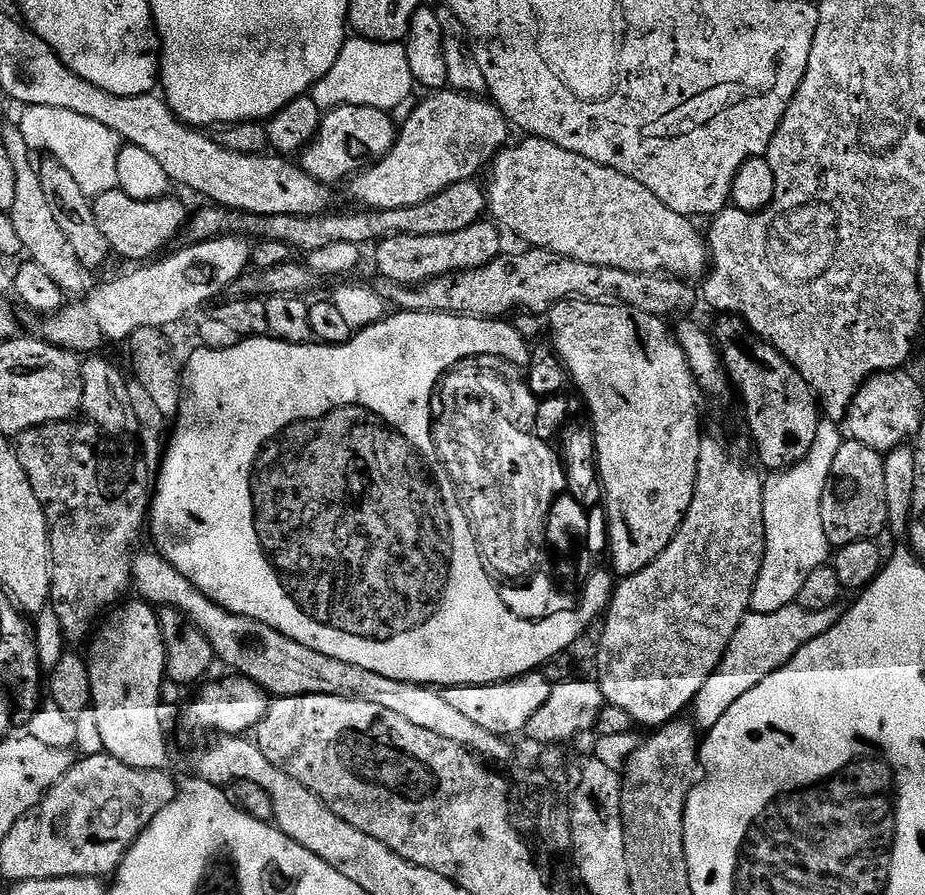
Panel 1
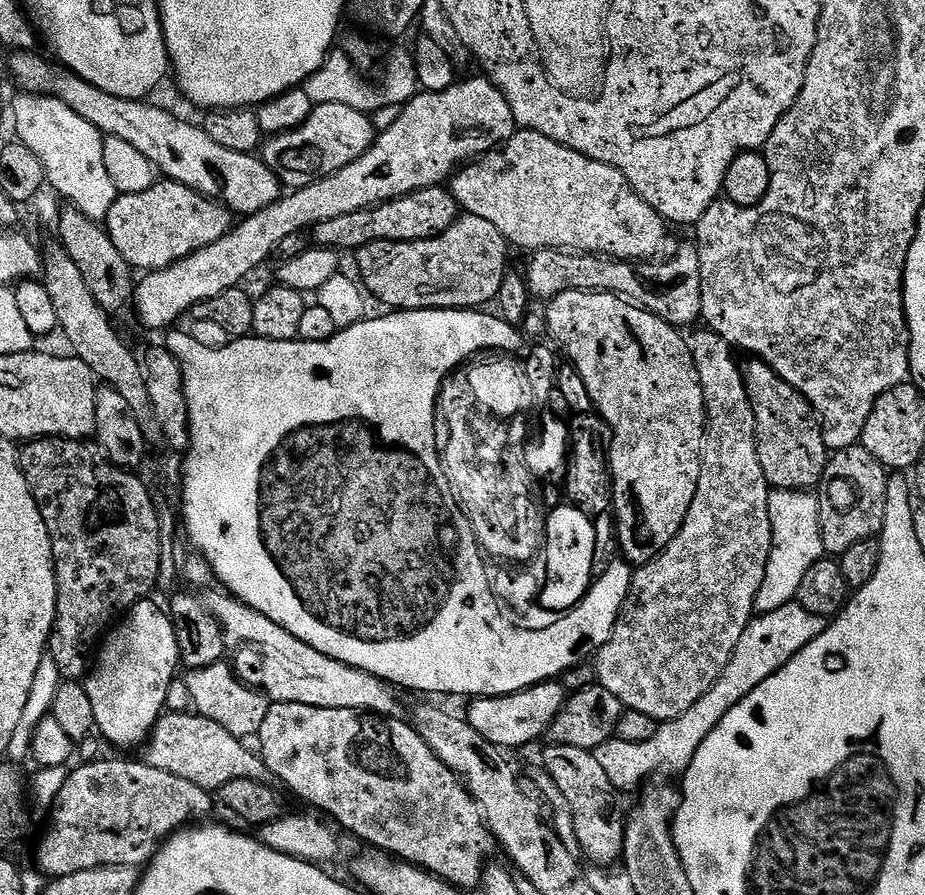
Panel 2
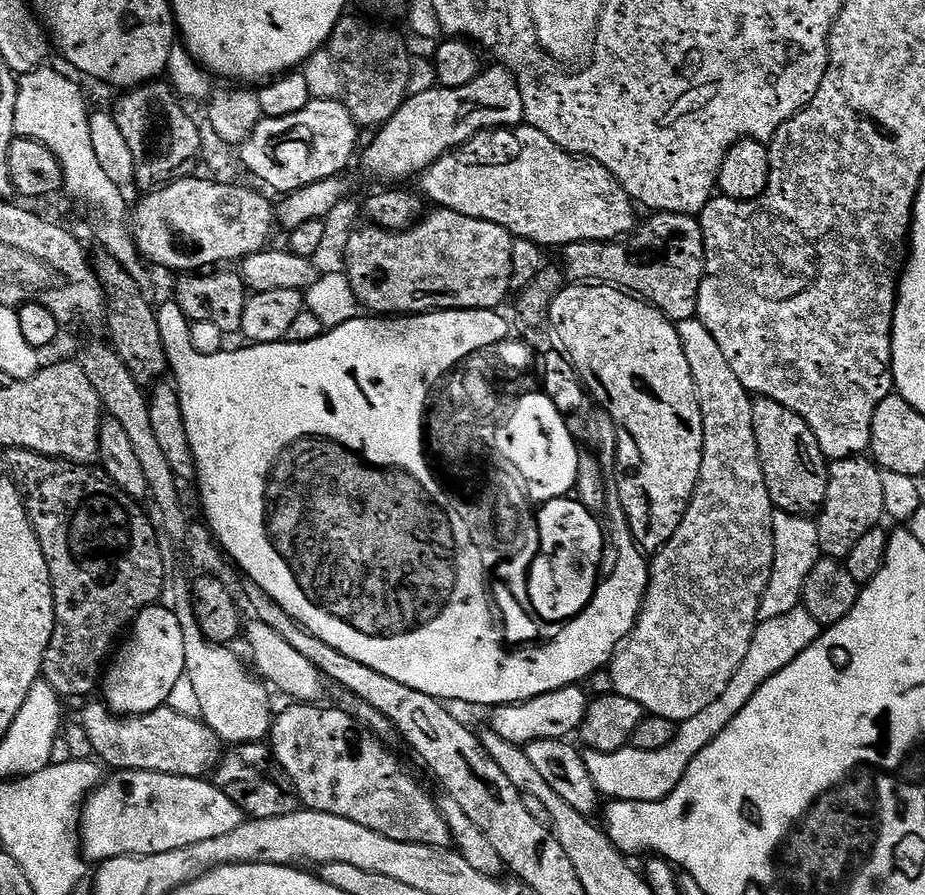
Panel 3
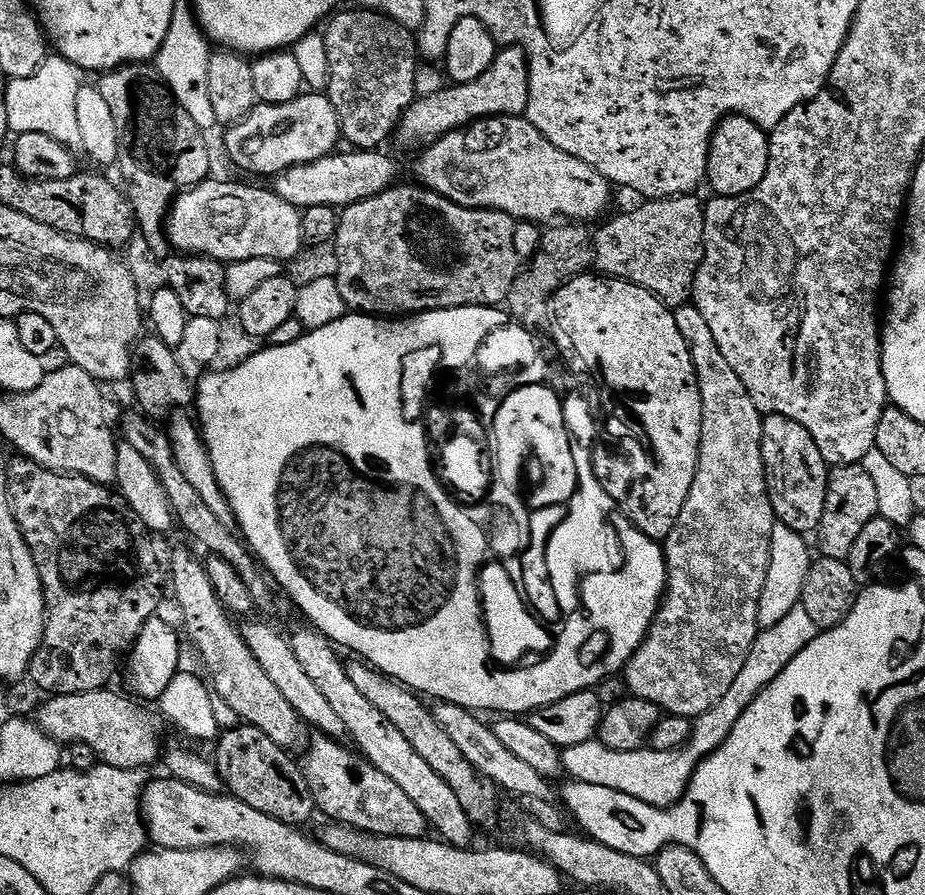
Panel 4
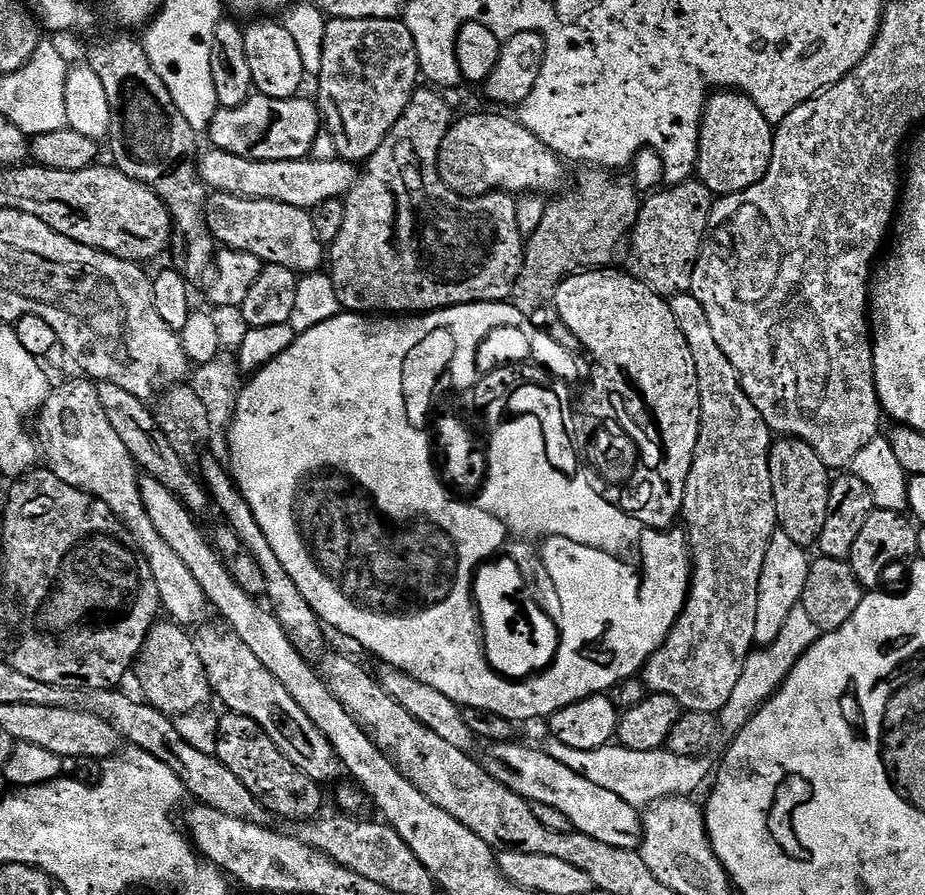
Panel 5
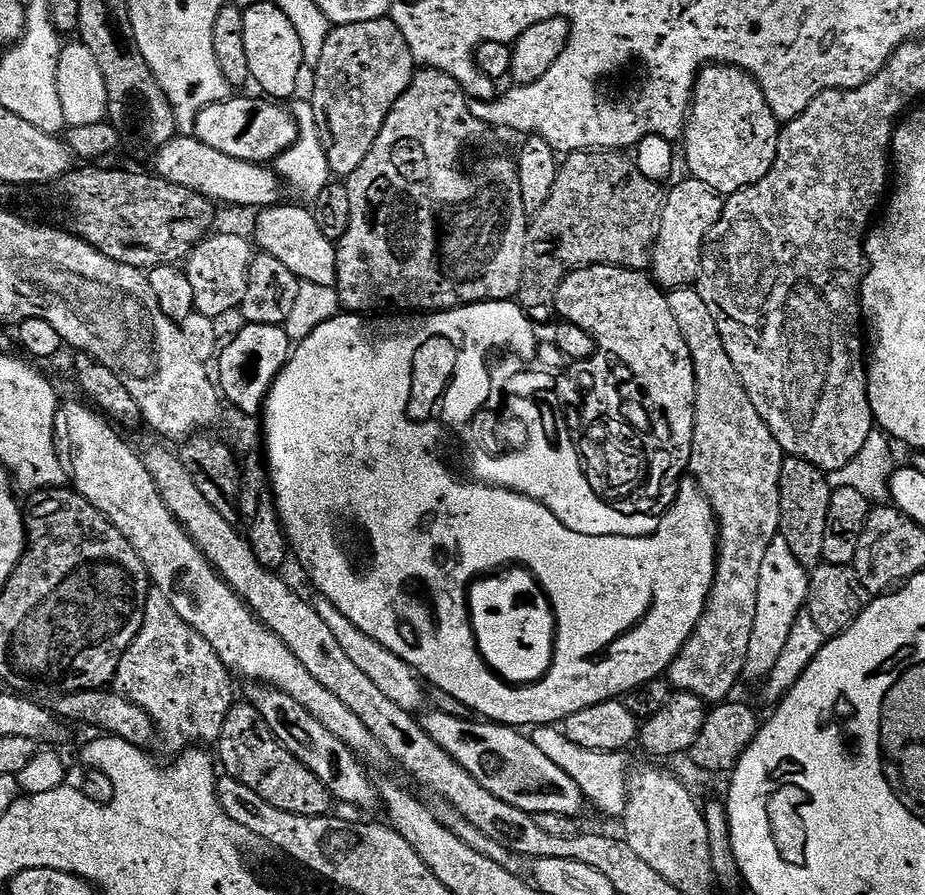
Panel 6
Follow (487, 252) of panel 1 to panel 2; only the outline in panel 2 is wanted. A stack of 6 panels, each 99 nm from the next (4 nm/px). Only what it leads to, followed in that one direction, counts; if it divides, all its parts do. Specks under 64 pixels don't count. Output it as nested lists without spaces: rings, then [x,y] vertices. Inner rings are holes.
[[[461,215],[440,236],[418,242],[386,242],[375,240],[355,249],[356,268],[360,271],[358,280],[373,301],[381,300],[388,310],[412,312],[416,308],[462,308],[480,310],[497,299],[505,276],[510,271],[508,265],[508,239],[501,234],[498,226],[486,222],[486,218]]]

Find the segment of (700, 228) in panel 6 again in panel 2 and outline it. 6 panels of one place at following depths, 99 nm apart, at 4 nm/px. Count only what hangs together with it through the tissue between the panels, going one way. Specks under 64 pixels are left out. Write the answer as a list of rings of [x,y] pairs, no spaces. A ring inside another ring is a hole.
[[[695,243],[682,245],[676,256],[661,264],[614,260],[599,254],[577,254],[558,248],[541,248],[531,256],[526,281],[537,301],[550,302],[558,294],[567,292],[614,292],[681,330],[691,329],[691,324],[702,317],[702,270]]]

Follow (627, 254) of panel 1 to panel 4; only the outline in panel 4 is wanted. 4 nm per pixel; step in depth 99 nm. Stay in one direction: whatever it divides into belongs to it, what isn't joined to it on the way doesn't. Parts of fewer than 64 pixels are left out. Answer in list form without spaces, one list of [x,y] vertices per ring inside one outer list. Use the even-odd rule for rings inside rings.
[[[523,115],[489,116],[486,120],[474,120],[467,128],[446,134],[427,145],[419,156],[415,179],[423,187],[458,206],[505,212],[517,222],[556,222],[561,218],[568,222],[599,221],[614,192],[613,185],[602,174],[598,174],[594,166],[586,166],[586,162],[558,150],[558,146],[551,144]],[[353,150],[350,153],[336,152],[323,156],[313,164],[299,164],[287,168],[274,180],[274,191],[290,206],[298,209],[310,206],[330,206],[337,210],[349,208],[351,204],[374,198],[397,183],[396,164],[384,150]]]

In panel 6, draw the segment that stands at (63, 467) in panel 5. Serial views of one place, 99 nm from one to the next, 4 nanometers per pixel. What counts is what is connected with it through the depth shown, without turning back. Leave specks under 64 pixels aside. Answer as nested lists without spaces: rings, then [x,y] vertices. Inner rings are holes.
[[[84,402],[61,403],[56,414],[56,450],[66,461],[71,487],[90,501],[119,530],[122,538],[126,538],[126,542],[134,546],[134,554],[142,558],[142,566],[146,566],[149,581],[154,585],[155,591],[166,594],[166,598],[170,598],[170,606],[178,610],[178,618],[198,630],[198,634],[202,634],[202,638],[206,638],[206,642],[214,646],[214,654],[222,658],[229,672],[252,680],[248,682],[259,682],[290,694],[290,698],[306,706],[306,710],[310,710],[310,714],[318,718],[318,722],[322,722],[322,726],[326,726],[326,730],[330,730],[334,738],[342,738],[342,742],[346,742],[348,749],[355,752],[365,765],[375,769],[374,767],[384,768],[390,764],[386,746],[382,746],[382,742],[378,742],[378,738],[374,738],[374,734],[366,730],[362,718],[358,718],[354,710],[348,709],[342,701],[334,698],[334,694],[330,694],[330,690],[326,690],[326,686],[322,686],[322,682],[318,682],[318,678],[314,678],[314,674],[310,674],[310,670],[306,670],[306,666],[302,666],[302,662],[294,658],[290,646],[286,646],[286,642],[282,642],[278,634],[261,624],[242,597],[217,574],[212,563],[188,536],[187,530],[176,521],[174,514],[170,514],[166,502],[162,502],[162,494],[158,494],[158,486],[154,486],[154,478],[150,470],[146,470],[141,453],[136,453],[115,430],[117,431],[95,407]]]

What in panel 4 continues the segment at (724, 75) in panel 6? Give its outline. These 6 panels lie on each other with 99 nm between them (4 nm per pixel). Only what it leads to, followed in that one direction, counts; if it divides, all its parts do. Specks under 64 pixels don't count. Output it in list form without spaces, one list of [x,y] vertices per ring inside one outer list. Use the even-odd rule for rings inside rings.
[[[727,116],[712,135],[708,155],[707,187],[713,188],[716,196],[741,196],[754,189],[766,178],[770,162],[769,133],[745,116]]]

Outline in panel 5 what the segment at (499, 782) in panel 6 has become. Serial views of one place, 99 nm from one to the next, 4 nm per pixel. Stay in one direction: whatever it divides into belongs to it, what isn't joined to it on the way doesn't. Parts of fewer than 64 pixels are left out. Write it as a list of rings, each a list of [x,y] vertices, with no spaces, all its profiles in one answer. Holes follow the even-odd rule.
[[[515,742],[489,743],[482,763],[486,771],[502,786],[506,786],[514,794],[532,804],[554,806],[554,810],[562,810],[566,818],[570,818],[575,831],[586,834],[598,842],[606,842],[606,846],[639,849],[644,835],[644,821],[641,813],[630,802],[622,802],[610,790],[602,790],[602,786],[594,786],[590,778],[582,778],[582,774],[574,774],[562,762],[548,756],[547,751],[536,748],[523,748]]]

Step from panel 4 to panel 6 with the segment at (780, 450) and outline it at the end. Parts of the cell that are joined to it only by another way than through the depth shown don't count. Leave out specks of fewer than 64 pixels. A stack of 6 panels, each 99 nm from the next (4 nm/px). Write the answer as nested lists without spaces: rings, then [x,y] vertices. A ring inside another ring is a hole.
[[[788,456],[780,479],[780,535],[786,538],[794,558],[806,569],[814,569],[823,561],[822,542],[826,542],[826,518],[830,514],[830,498],[834,489],[818,466],[797,456]]]

